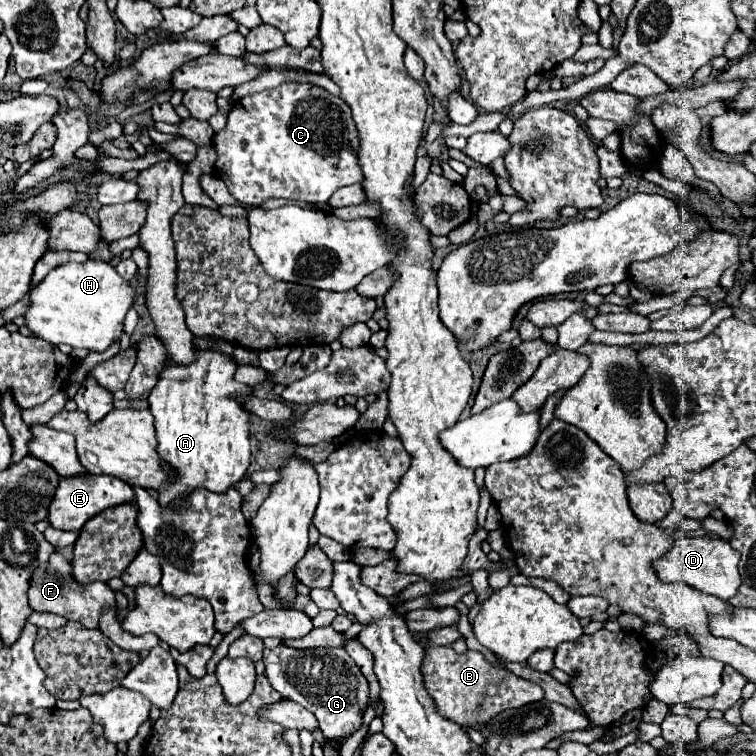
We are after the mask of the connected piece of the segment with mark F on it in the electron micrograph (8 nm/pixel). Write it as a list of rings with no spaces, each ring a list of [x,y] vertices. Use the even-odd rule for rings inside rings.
[[[58,550],[50,556],[46,566],[40,566],[30,578],[28,602],[34,612],[52,612],[64,616],[68,620],[76,620],[86,628],[98,628],[98,616],[104,608],[114,608],[116,598],[114,592],[108,588],[106,582],[92,582],[92,584],[76,584],[70,578],[70,560],[66,560]]]

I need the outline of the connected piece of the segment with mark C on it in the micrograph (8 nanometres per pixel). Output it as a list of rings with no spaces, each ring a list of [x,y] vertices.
[[[282,84],[252,96],[234,100],[228,112],[226,128],[212,136],[216,148],[216,174],[224,180],[230,194],[248,204],[260,206],[268,198],[296,198],[312,204],[324,204],[342,186],[362,182],[362,170],[356,164],[358,132],[350,108],[340,96],[312,84]]]

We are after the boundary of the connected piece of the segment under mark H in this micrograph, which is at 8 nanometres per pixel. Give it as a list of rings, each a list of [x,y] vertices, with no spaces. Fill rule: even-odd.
[[[86,260],[84,264],[68,262],[54,268],[36,288],[30,290],[30,308],[26,312],[28,328],[38,334],[38,338],[50,344],[68,344],[72,348],[86,348],[90,352],[106,352],[122,336],[124,316],[134,304],[136,286],[118,276],[114,266],[100,260]]]

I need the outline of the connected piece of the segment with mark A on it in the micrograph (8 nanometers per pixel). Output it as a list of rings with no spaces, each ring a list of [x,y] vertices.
[[[196,350],[196,362],[190,366],[174,366],[166,360],[166,368],[148,398],[150,412],[154,414],[158,456],[172,470],[166,486],[158,490],[162,508],[180,508],[174,502],[184,502],[196,488],[224,494],[244,478],[250,466],[250,414],[228,396],[248,394],[252,386],[236,382],[234,370],[234,358],[220,352]]]

